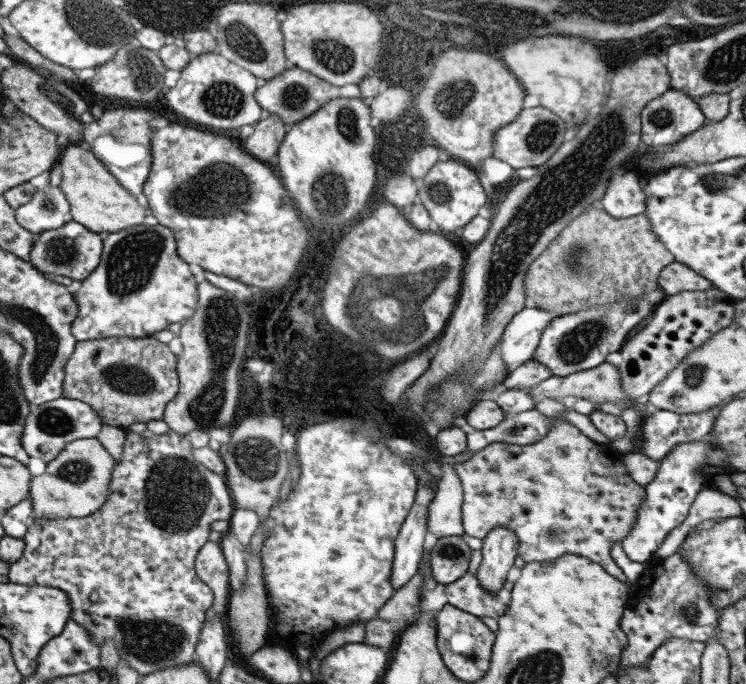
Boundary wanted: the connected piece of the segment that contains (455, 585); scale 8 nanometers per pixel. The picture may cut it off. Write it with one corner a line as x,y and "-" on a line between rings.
469,572
446,584
443,594
447,604
479,618
489,616
497,619
507,608
497,593
484,590
476,576

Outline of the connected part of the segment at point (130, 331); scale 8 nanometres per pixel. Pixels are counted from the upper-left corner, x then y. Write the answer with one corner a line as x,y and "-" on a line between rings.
143,223
137,226
124,228
119,232
109,232
107,237
102,241
102,253
99,259
99,264
86,276
81,282
81,285
72,293
75,304
77,305
77,314
70,324
70,333
75,337
76,341
97,340
107,337
123,337
127,338
145,338
153,333
165,330
169,324
173,322
183,323
190,319
195,312
197,304
196,283
193,275
189,271
189,265
183,262
176,253
176,244
172,232
159,223
155,226
148,226

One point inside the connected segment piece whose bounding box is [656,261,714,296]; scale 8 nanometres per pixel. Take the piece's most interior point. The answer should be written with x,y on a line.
675,277

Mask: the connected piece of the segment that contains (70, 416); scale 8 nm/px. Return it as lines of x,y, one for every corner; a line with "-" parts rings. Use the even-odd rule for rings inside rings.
59,397
43,404
30,406
25,418
25,427
19,437
19,446
25,450
29,458
38,458
48,463
63,451
67,443
78,439
95,438
102,426
99,416
88,404
73,398

